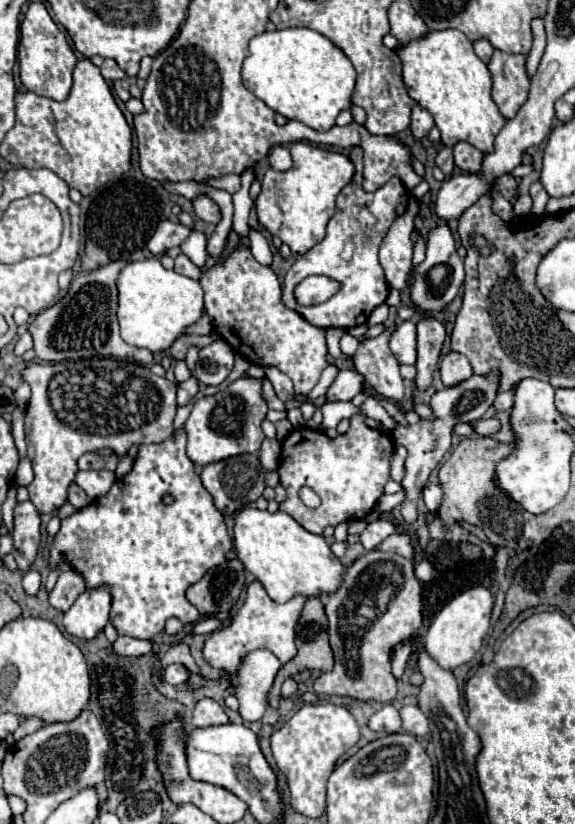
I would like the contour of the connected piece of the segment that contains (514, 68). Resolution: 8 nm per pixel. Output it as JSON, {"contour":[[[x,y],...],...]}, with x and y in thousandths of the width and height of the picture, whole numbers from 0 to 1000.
{"contour":[[[859,59],[849,76],[856,91],[856,120],[880,144],[894,144],[908,125],[915,123],[922,96],[915,89],[911,64],[877,64]]]}

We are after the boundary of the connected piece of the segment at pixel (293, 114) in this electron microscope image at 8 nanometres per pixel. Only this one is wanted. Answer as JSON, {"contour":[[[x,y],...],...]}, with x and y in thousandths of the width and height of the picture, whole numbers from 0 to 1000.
{"contour":[[[518,33],[445,42],[431,55],[421,96],[424,103],[473,135],[550,159],[570,159],[584,152],[588,137],[612,130],[619,86],[574,47],[546,35]]]}

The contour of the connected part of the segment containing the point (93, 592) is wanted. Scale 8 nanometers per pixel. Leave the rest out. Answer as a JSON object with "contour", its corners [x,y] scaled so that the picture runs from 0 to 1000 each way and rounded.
{"contour":[[[191,710],[150,715],[111,746],[115,766],[139,775],[163,775],[167,768],[188,756],[191,729]]]}

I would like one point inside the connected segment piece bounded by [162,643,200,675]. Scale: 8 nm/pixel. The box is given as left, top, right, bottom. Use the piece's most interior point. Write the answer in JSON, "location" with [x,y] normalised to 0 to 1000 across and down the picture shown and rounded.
{"location":[313,792]}

